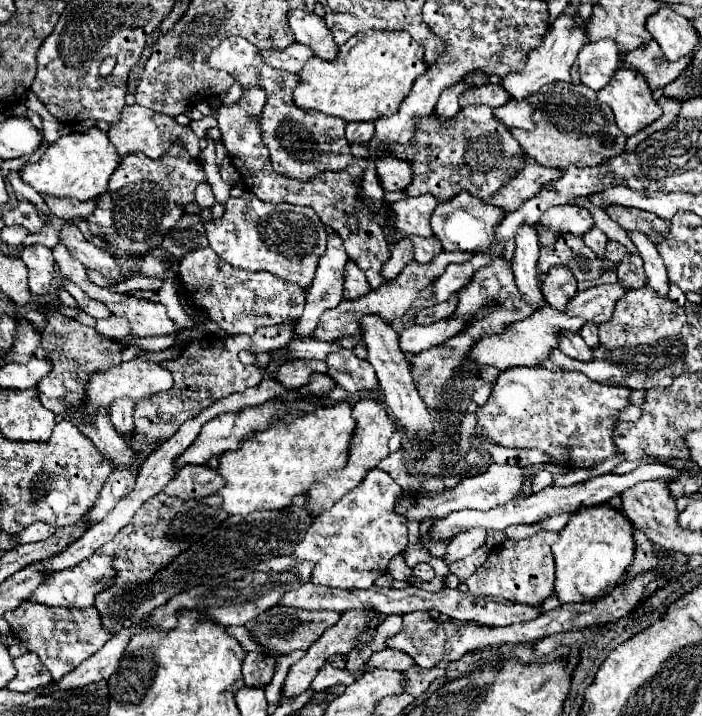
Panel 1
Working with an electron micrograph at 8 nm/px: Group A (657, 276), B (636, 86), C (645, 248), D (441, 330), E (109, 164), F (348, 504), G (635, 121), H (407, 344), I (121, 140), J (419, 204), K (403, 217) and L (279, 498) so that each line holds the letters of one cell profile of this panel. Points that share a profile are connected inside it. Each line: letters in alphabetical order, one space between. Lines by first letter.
A C
B G
D H
E
F
I
J K
L

